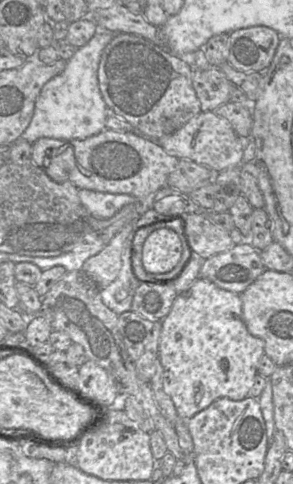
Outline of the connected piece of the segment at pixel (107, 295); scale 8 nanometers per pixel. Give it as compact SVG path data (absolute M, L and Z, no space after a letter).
M126 248L122 255L119 276L111 284L100 289L101 299L118 315L130 311L133 295L140 283L132 269L132 248Z

